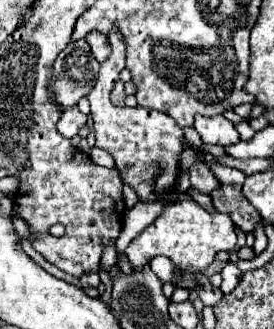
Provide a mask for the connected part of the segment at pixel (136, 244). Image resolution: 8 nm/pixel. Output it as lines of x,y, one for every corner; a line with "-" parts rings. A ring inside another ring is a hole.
181,199
175,203
169,203
163,213
147,227
143,229
127,247
127,257
133,265
133,269
143,269
147,261
151,261
157,255
163,255
173,261
173,265
179,269
175,275
181,277
185,269
189,267
207,267
215,261
215,255
219,251
231,251
237,245
235,225
229,219
229,215
223,213
209,213
199,203

